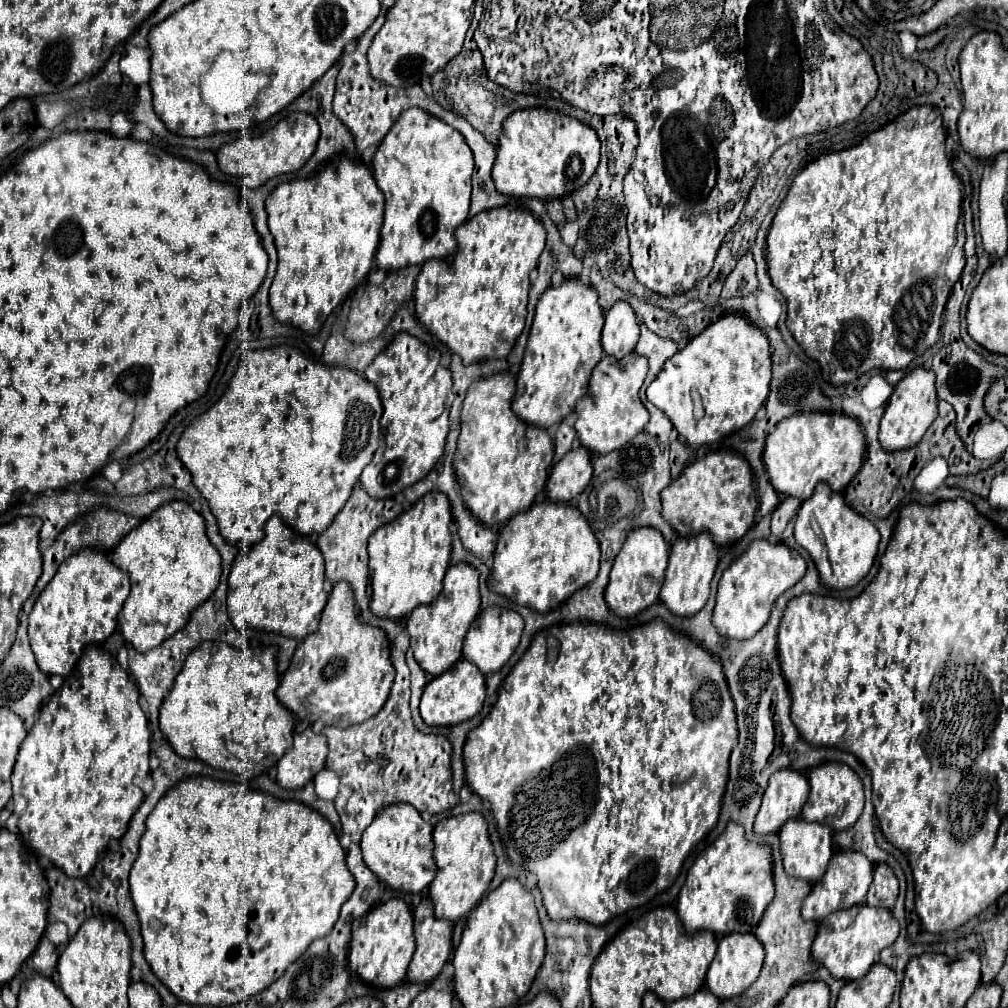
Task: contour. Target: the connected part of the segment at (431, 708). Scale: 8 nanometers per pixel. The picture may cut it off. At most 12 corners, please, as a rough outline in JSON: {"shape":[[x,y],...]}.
{"shape":[[461,658],[425,686],[429,726],[453,726],[483,708],[485,674]]}

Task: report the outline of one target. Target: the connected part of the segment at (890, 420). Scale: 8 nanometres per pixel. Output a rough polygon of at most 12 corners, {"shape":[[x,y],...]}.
{"shape":[[913,368],[881,418],[885,450],[915,446],[937,418],[933,370]]}

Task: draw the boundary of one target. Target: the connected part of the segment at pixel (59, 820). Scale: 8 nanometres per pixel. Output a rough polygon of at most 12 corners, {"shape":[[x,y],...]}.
{"shape":[[85,648],[11,784],[21,838],[87,876],[151,772],[137,686]]}

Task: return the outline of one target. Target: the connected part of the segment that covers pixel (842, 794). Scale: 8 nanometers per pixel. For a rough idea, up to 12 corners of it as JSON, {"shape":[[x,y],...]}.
{"shape":[[839,762],[809,772],[807,822],[845,830],[863,810],[859,776]]}

